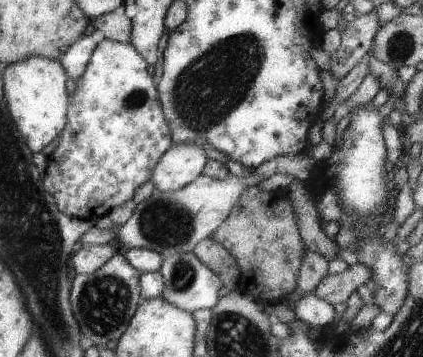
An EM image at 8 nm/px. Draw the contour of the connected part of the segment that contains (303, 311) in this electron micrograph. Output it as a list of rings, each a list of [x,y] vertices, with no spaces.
[[[307,293],[295,303],[296,319],[313,328],[325,328],[336,320],[334,306],[314,293]]]

